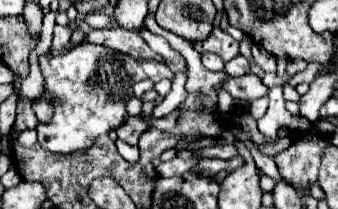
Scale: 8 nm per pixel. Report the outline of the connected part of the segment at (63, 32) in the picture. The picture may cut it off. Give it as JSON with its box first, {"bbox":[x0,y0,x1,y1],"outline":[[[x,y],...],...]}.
{"bbox":[54,25,72,47],"outline":[[[56,25],[54,27],[54,47],[64,47],[68,41],[70,41],[70,35],[72,35],[72,29],[66,25],[66,27],[60,27]]]}

